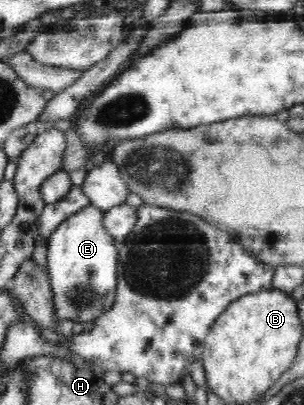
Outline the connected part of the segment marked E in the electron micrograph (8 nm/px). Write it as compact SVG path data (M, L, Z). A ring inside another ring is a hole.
M90 203L48 237L46 267L58 323L70 319L74 323L95 324L115 301L119 242L104 228L103 216L104 212Z

